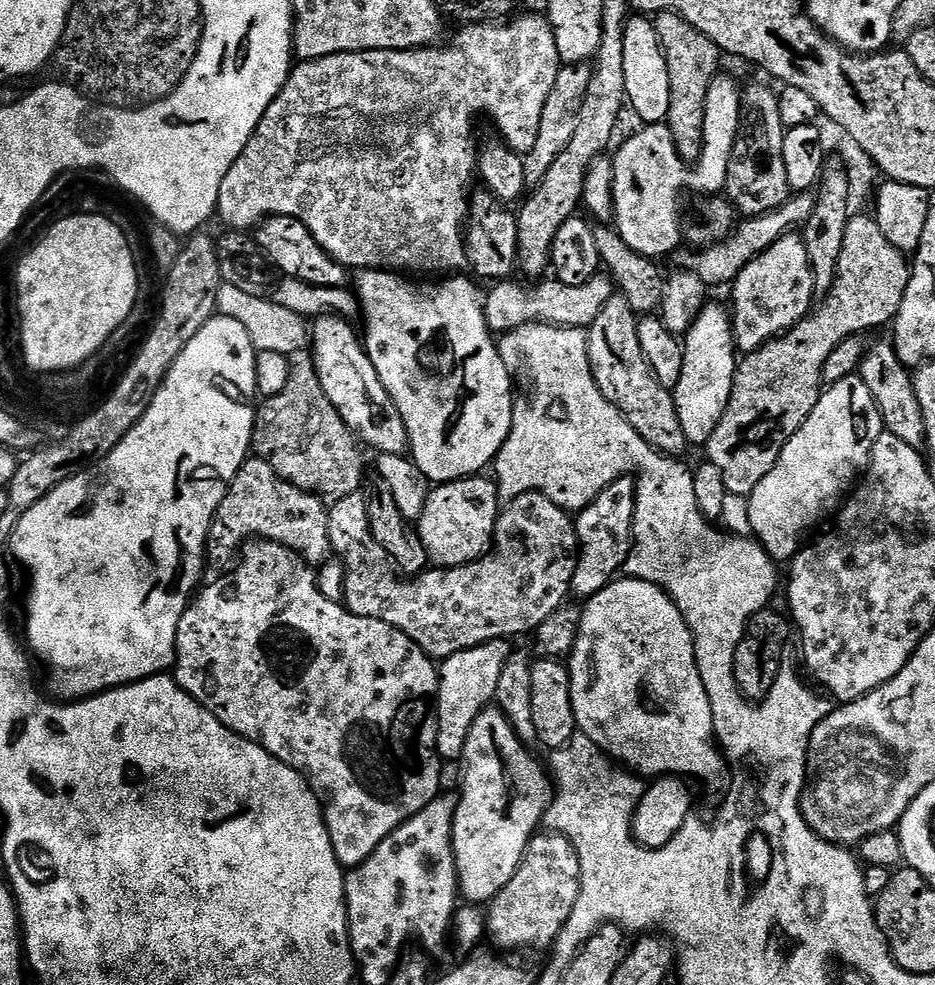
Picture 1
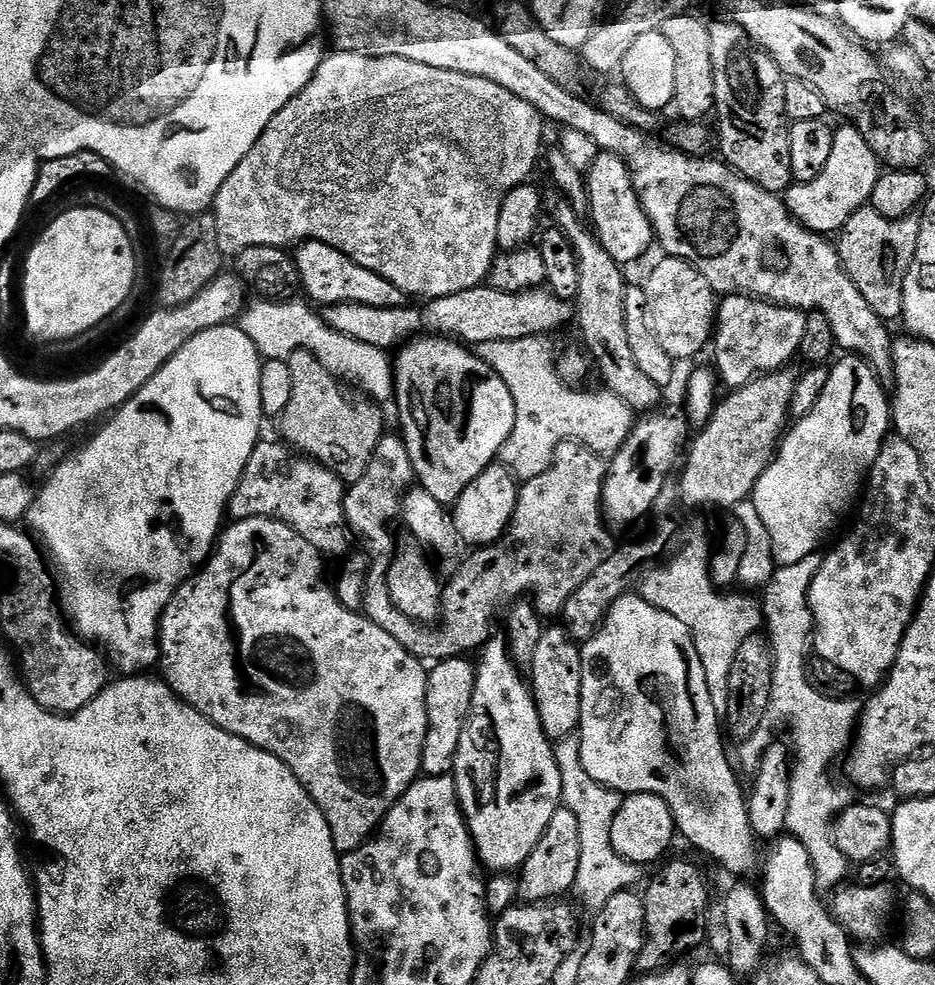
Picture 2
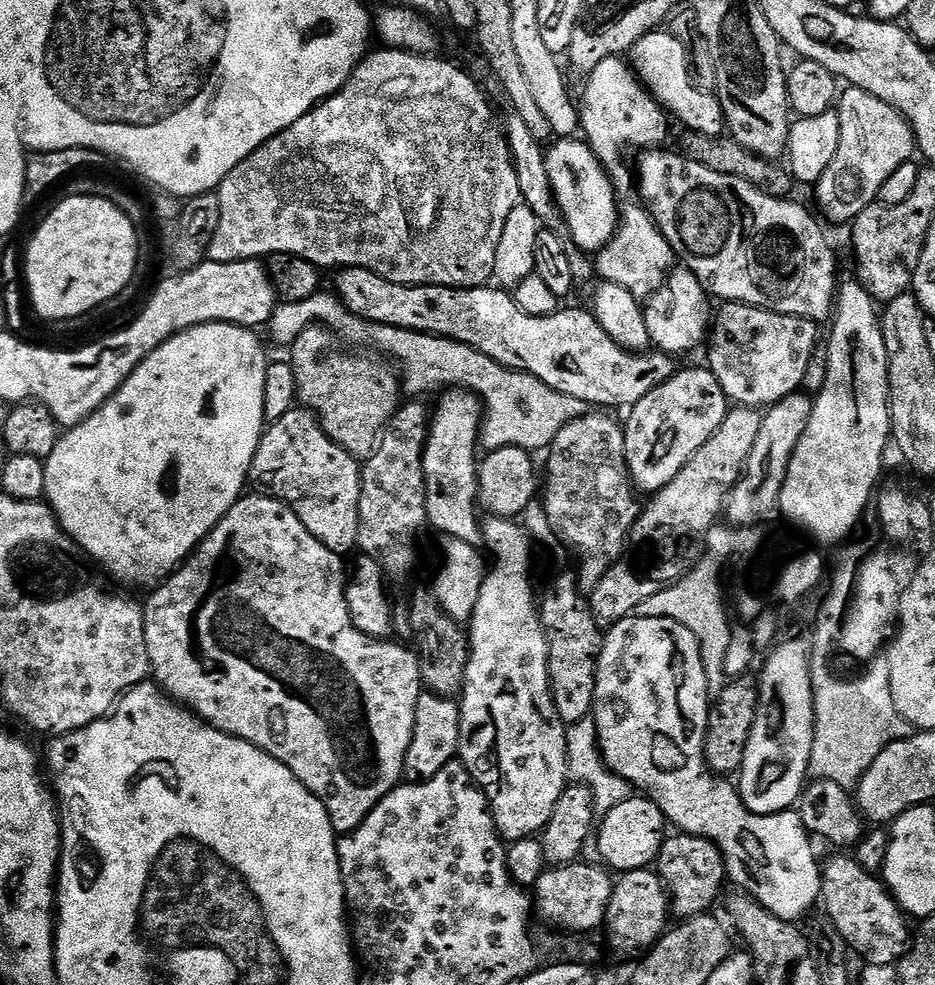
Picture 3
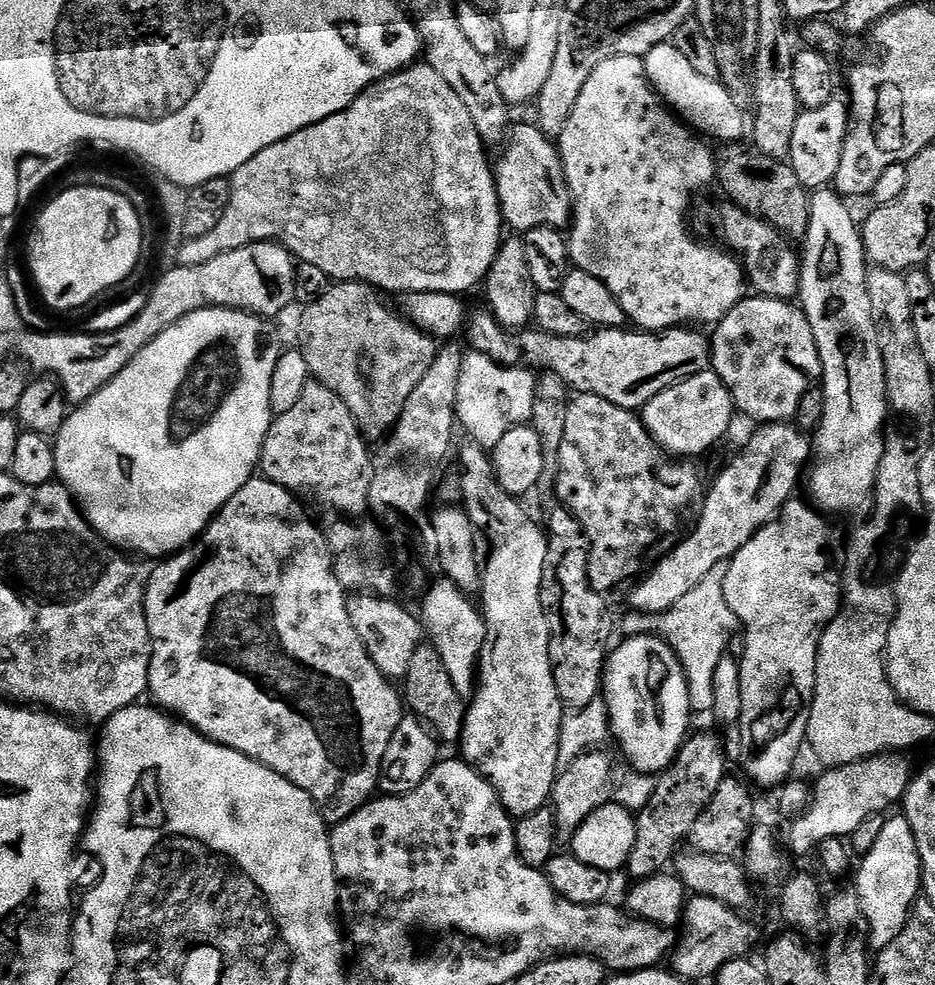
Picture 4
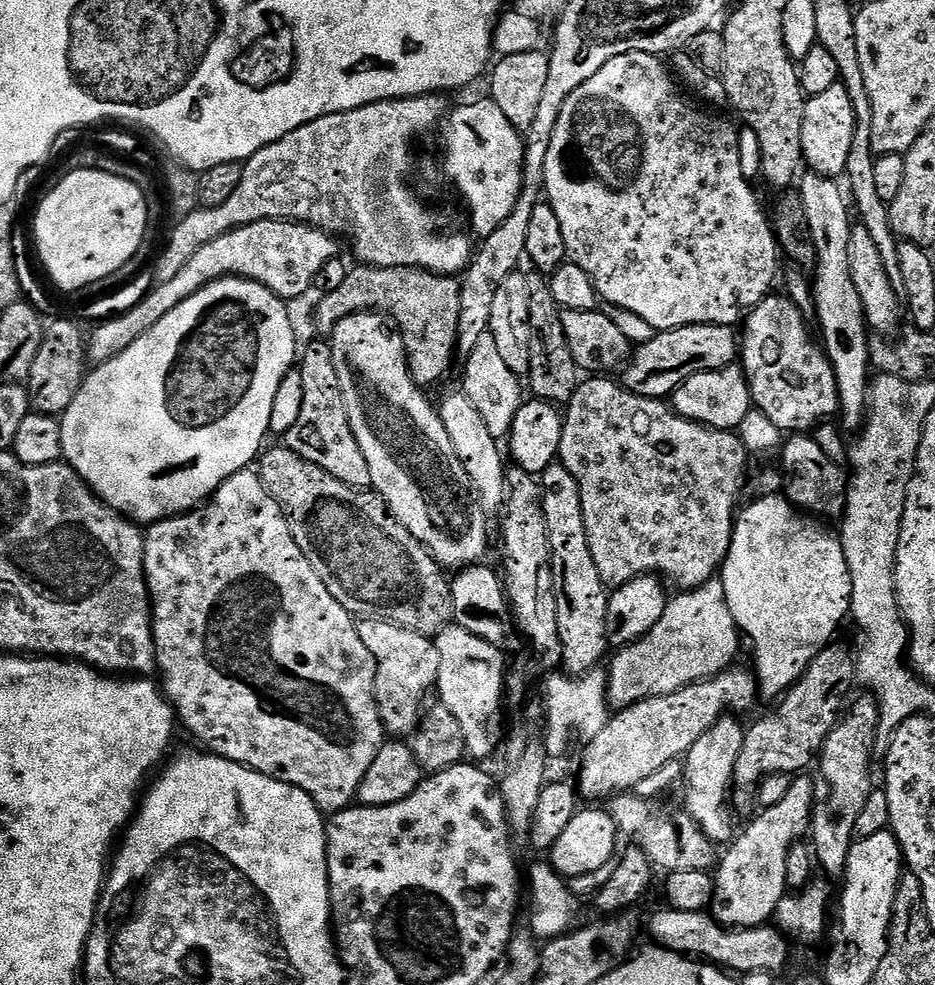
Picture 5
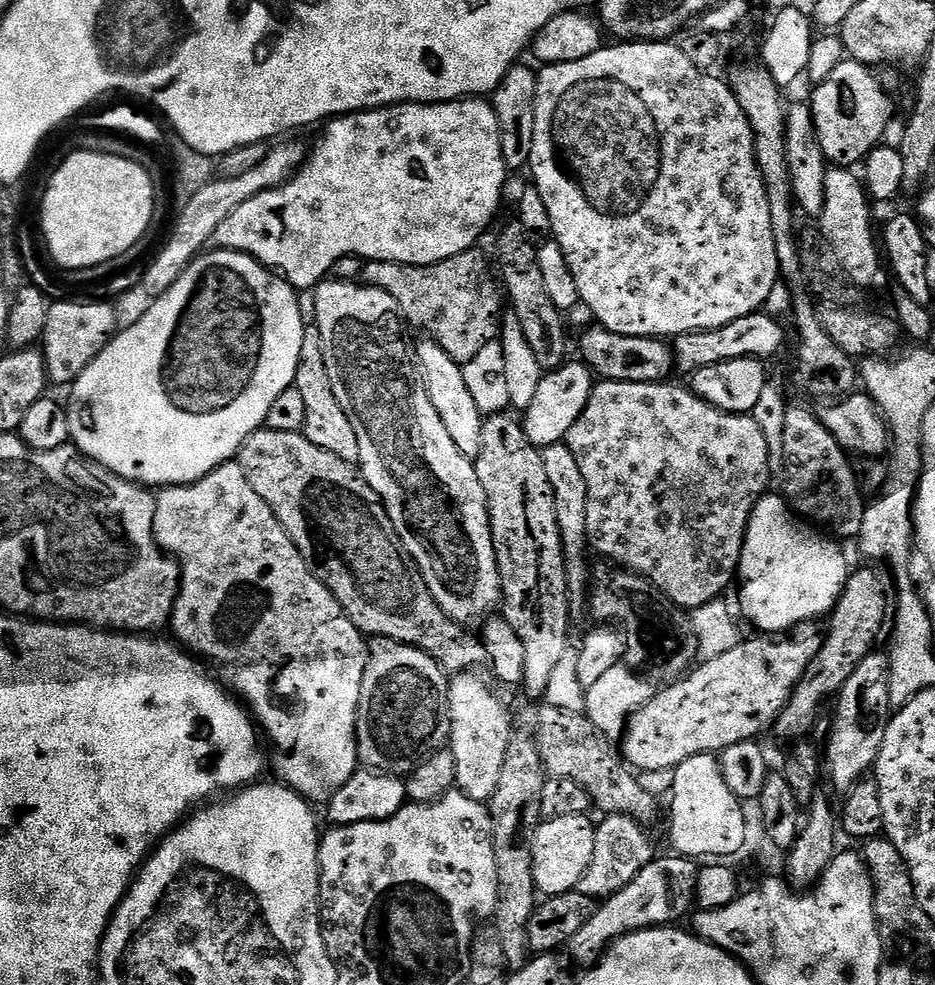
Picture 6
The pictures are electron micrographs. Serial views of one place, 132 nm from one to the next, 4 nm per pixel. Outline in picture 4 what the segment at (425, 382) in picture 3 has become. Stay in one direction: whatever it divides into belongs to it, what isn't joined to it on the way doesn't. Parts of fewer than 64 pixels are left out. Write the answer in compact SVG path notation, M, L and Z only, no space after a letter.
M475 350L469 351L462 362L462 378L458 382L458 402L456 418L461 429L469 432L471 439L483 448L491 449L498 446L502 434L519 424L531 421L534 410L534 394L536 393L537 377L523 366L505 366L491 360L486 354Z

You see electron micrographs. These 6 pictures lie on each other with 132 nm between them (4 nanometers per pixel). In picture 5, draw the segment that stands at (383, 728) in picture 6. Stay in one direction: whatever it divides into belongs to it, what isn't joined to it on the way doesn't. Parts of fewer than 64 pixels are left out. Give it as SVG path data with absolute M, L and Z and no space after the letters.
M361 619L357 623L358 638L362 638L362 643L370 654L374 654L376 663L376 705L380 721L384 724L385 733L392 738L408 738L416 731L420 724L420 717L425 711L426 703L424 699L436 687L438 678L438 646L435 639L430 636L423 636L414 630L406 630L397 624L391 624L385 620Z

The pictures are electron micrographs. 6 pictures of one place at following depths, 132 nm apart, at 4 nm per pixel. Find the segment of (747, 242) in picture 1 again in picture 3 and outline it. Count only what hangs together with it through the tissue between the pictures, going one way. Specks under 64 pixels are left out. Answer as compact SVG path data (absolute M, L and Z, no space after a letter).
M845 87L839 93L838 107L835 111L842 126L842 136L838 138L838 154L834 162L826 166L826 174L822 174L822 178L814 186L814 192L821 210L830 219L851 222L858 214L862 214L862 210L877 203L882 182L886 182L886 178L890 178L890 174L894 174L898 166L909 163L917 155L916 135L912 133L907 118L898 110L894 110L894 106L882 102L882 98L874 98L874 94L861 88Z

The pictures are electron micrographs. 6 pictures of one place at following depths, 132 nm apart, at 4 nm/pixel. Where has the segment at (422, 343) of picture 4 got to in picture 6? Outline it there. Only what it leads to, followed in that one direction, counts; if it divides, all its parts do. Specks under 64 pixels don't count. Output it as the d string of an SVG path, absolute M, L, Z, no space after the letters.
M479 251L463 252L454 258L446 258L437 264L430 266L414 266L413 264L391 264L385 260L369 260L364 265L363 283L386 290L390 298L394 298L400 304L400 315L409 325L416 328L425 328L427 335L450 358L454 358L461 366L470 362L482 346L493 343L500 335L502 323L502 296L494 285L488 281L488 264L479 256Z

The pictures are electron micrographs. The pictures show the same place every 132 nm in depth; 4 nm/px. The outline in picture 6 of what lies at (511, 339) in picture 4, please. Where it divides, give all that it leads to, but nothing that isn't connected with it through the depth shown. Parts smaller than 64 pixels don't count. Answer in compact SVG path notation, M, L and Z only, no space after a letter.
M764 310L746 314L746 318L738 318L721 328L709 332L687 332L684 336L677 336L674 340L674 368L677 373L691 374L706 366L714 366L718 362L730 362L734 358L754 356L757 360L771 361L771 356L776 356L784 348L784 328L779 319L769 316Z

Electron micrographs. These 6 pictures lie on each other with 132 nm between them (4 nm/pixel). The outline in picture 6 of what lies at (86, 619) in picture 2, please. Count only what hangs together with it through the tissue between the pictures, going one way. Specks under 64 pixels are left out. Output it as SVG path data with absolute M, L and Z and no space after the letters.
M208 250L196 257L191 264L185 268L184 273L174 282L174 286L170 286L170 290L166 290L164 296L160 296L152 303L150 310L146 310L146 314L138 322L134 322L134 326L117 331L112 340L98 354L98 358L94 358L94 362L90 362L90 366L86 366L86 370L82 370L82 374L70 386L72 392L73 404L68 408L68 421L70 422L70 434L72 435L71 443L80 449L80 453L88 459L98 462L103 468L108 468L114 474L118 474L122 478L132 480L135 484L142 484L152 490L169 488L175 484L193 484L202 479L206 474L210 474L218 466L227 464L237 459L238 453L242 445L246 442L246 438L250 438L255 432L265 427L268 415L270 414L270 406L274 406L275 400L282 394L282 390L293 387L296 382L296 371L298 370L298 358L302 354L302 338L306 321L300 313L300 300L297 289L293 288L283 276L277 276L275 272L264 268L252 256L246 255L244 252L225 252L223 250Z

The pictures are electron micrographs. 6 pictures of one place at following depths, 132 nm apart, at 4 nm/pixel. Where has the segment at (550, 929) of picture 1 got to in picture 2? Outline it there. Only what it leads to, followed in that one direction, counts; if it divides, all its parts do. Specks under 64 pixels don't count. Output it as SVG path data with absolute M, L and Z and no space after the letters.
M562 806L554 814L554 818L550 818L550 826L546 826L542 842L534 846L534 854L530 854L524 867L519 869L519 899L529 904L539 904L567 897L567 892L571 893L576 886L578 858L582 858L582 842L578 839L578 818L574 818L569 808Z

